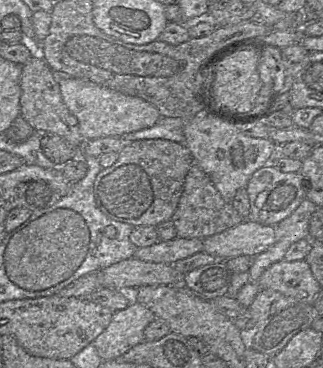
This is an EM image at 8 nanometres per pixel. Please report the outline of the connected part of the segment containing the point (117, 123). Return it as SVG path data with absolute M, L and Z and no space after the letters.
M53 71L53 75L58 81L65 105L78 120L84 143L92 139L117 137L152 127L161 117L153 104L140 97L126 95L86 79L74 78L65 72Z

